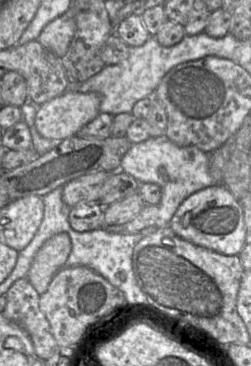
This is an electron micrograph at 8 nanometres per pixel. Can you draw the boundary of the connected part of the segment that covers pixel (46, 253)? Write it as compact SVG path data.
M62 232L49 238L36 253L26 278L39 295L47 290L55 273L64 266L71 250L70 237Z

